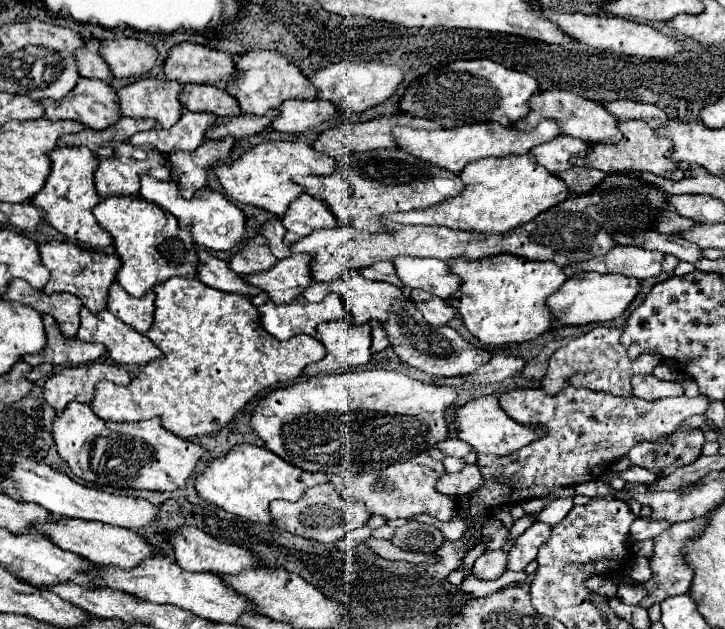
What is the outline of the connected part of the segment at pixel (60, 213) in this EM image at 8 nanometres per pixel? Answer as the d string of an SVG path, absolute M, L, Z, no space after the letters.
M85 146L73 148L55 148L49 152L51 158L51 172L45 180L45 188L31 198L31 202L43 212L43 218L59 230L63 236L81 242L93 250L103 250L113 244L113 238L97 224L93 216L93 208L99 204L99 196L95 192L93 172L97 168L97 156Z

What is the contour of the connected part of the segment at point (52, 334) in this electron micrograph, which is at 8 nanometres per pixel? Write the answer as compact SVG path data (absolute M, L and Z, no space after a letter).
M43 316L43 322L45 322L47 344L41 352L33 356L23 356L27 364L39 366L43 362L49 362L53 366L79 366L95 362L105 354L105 348L101 344L87 344L77 338L61 336L53 316Z

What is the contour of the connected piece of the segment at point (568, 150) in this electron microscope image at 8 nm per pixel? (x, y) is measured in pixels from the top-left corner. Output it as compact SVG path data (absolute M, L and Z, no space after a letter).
M557 136L555 140L549 140L537 148L531 148L535 162L547 168L549 172L561 172L571 168L569 158L585 156L585 152L587 152L587 142L569 138L569 136Z

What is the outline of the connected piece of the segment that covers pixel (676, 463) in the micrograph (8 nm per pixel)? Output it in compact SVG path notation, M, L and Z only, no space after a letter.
M679 428L665 444L659 442L641 442L629 450L629 458L635 466L647 468L657 478L669 476L677 468L691 464L699 458L705 436L695 428Z

